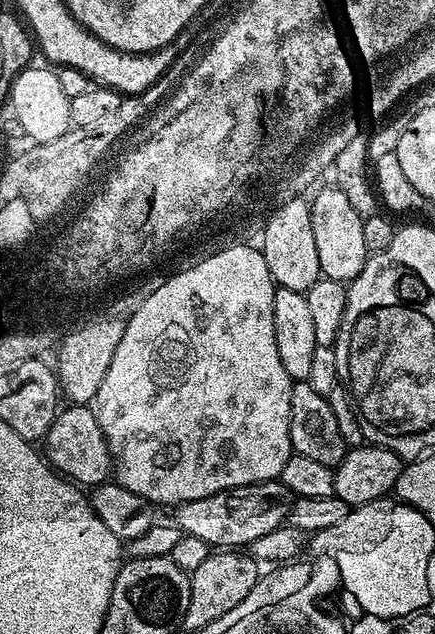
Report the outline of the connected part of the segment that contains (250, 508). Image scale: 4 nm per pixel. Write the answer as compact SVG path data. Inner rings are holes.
M280 479L260 481L176 506L175 524L182 534L195 535L195 539L203 539L210 547L248 547L255 539L288 522L294 500Z

